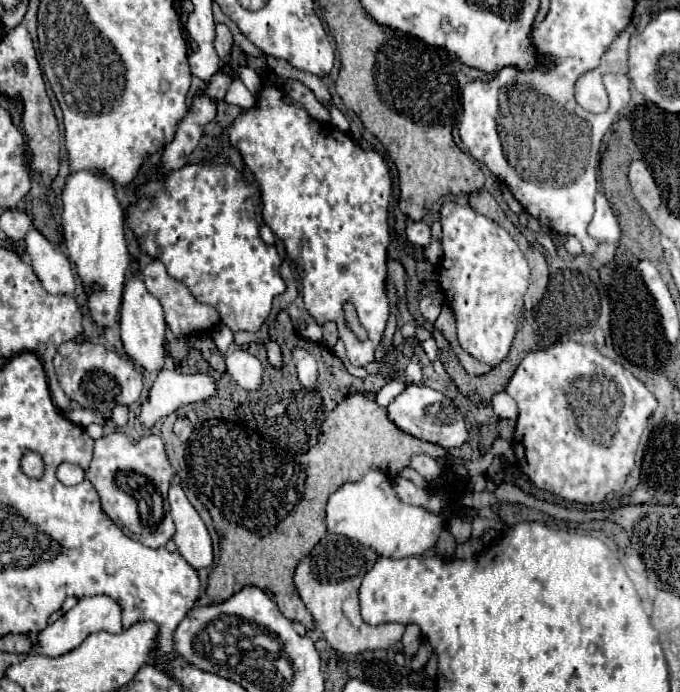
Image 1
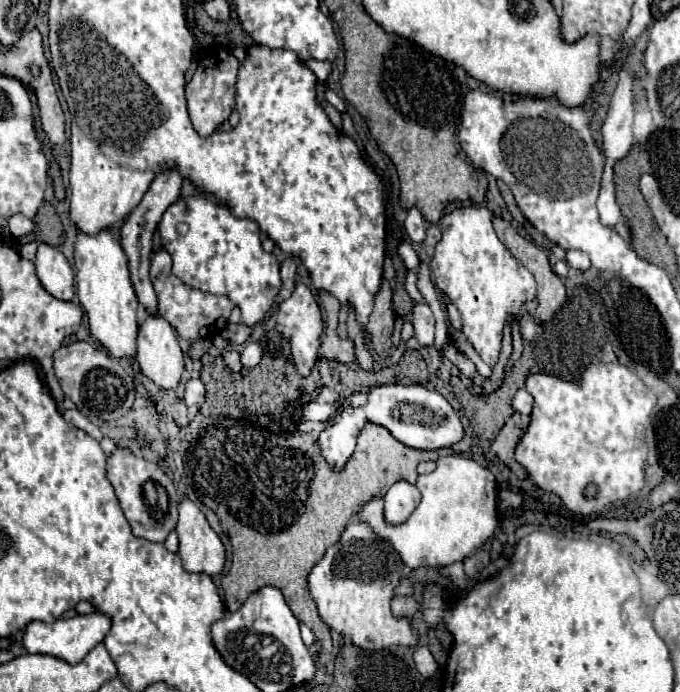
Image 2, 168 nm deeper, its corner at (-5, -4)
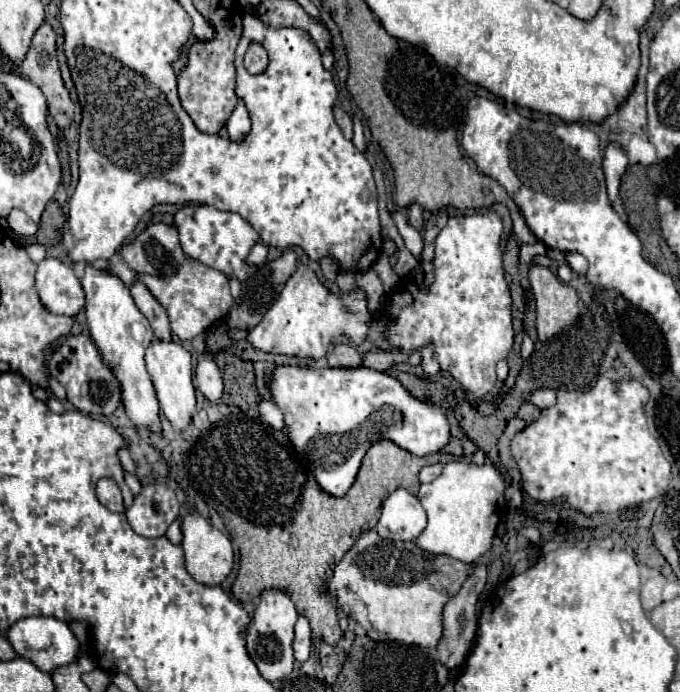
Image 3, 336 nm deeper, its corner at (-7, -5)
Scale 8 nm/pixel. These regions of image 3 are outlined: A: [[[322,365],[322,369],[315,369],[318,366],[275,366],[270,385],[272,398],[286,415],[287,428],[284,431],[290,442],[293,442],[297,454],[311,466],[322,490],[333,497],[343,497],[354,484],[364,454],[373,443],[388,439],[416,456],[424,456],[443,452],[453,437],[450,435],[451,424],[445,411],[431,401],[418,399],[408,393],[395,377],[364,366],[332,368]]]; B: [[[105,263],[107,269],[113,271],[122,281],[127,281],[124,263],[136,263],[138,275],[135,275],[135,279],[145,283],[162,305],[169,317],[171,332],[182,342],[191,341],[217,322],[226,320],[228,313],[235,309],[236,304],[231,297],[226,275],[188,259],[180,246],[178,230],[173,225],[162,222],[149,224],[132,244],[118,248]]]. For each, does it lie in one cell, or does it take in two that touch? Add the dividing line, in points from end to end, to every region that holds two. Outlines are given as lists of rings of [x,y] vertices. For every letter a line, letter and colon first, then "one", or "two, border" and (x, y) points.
A: one
B: one

